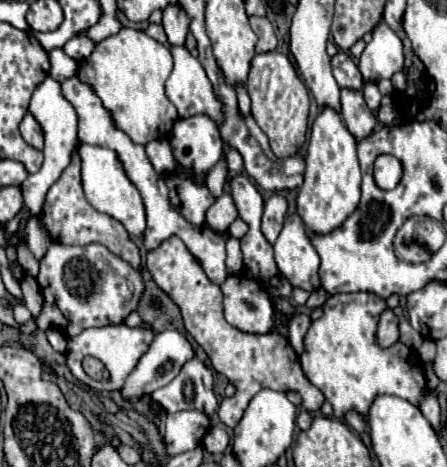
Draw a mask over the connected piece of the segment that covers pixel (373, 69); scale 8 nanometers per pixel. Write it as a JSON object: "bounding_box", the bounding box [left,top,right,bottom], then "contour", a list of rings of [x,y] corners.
{"bounding_box":[358,20,404,82],"contour":[[[384,20],[372,30],[372,40],[366,44],[358,68],[364,82],[380,82],[382,78],[392,78],[396,72],[404,70],[402,40],[384,24]]]}

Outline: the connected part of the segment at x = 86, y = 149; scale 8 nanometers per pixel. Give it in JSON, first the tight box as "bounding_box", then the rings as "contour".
{"bounding_box":[78,144,146,236],"contour":[[[80,144],[78,152],[82,158],[82,186],[84,186],[84,194],[88,202],[98,212],[104,212],[116,218],[118,222],[122,222],[124,228],[130,232],[130,236],[142,236],[146,228],[144,202],[138,188],[128,180],[116,152],[104,146],[90,146],[90,144]]]}

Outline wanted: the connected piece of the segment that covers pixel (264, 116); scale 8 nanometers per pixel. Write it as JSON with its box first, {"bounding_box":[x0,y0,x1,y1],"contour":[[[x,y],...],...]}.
{"bounding_box":[246,52,310,158],"contour":[[[280,52],[256,54],[252,58],[250,74],[246,80],[246,90],[248,90],[250,100],[252,100],[252,116],[254,116],[256,124],[268,136],[270,148],[276,154],[276,158],[294,156],[306,140],[310,98],[308,98],[306,86],[298,78],[288,56],[284,56]]]}

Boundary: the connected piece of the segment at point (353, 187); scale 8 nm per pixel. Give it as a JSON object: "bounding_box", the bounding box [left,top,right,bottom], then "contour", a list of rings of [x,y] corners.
{"bounding_box":[296,108,360,234],"contour":[[[320,108],[306,152],[304,184],[298,190],[296,206],[302,222],[316,234],[328,234],[338,228],[348,214],[354,212],[360,200],[360,166],[356,156],[356,138],[348,132],[342,116],[334,108]]]}

